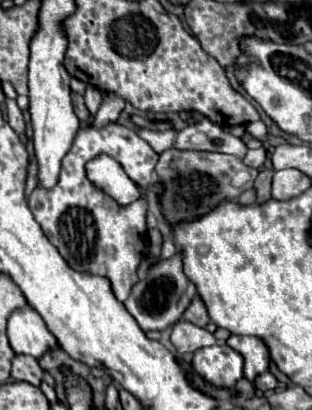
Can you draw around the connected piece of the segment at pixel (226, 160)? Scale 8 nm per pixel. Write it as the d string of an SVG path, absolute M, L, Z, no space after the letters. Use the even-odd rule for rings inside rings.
M169 148L159 156L155 174L163 188L157 196L161 216L169 226L177 226L181 222L195 222L197 218L203 218L205 214L209 214L209 210L217 208L221 202L237 200L241 196L241 192L245 192L253 186L259 170L245 166L237 156L229 156L229 154ZM237 172L249 174L249 182L245 186L233 184L233 176Z

